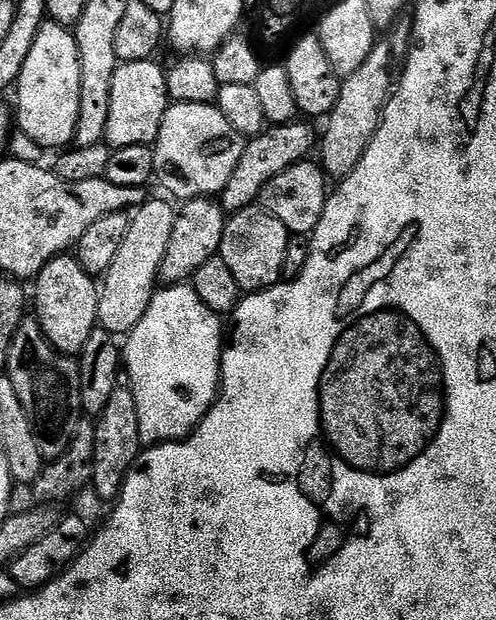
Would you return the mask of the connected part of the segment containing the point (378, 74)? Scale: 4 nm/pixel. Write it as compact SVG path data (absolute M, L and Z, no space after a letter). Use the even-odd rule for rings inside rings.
M394 30L388 36L390 39L386 43L385 40L378 42L371 53L369 62L355 69L355 73L344 76L339 101L335 101L335 109L327 117L329 128L326 129L325 135L323 131L319 139L319 155L321 151L322 159L320 162L323 164L326 176L333 178L334 175L334 180L344 179L353 172L355 165L359 165L359 161L363 161L367 153L367 145L371 145L377 127L381 123L381 113L385 110L385 104L388 103L395 87L392 67L397 62L398 64L402 62L401 54L404 51L406 54L411 47L410 32L408 30L396 31Z

